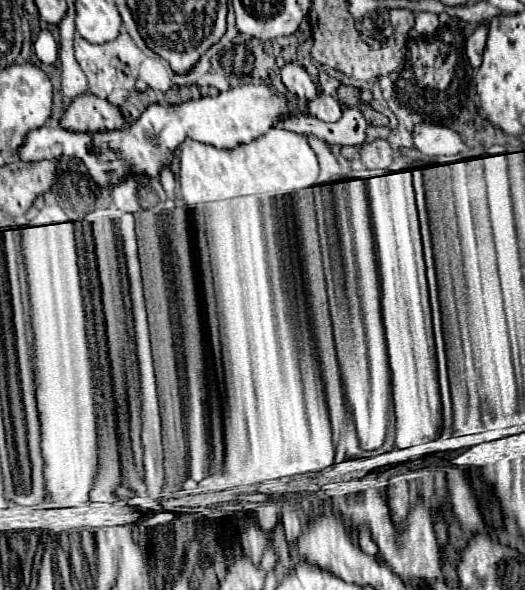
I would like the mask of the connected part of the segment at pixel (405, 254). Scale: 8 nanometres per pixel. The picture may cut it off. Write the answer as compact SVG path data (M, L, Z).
M402 170L368 178L366 188L380 274L380 308L396 414L396 446L408 448L438 438L442 430L442 414L434 408L434 404L430 404L426 384L428 358L434 350L434 334L411 171Z

